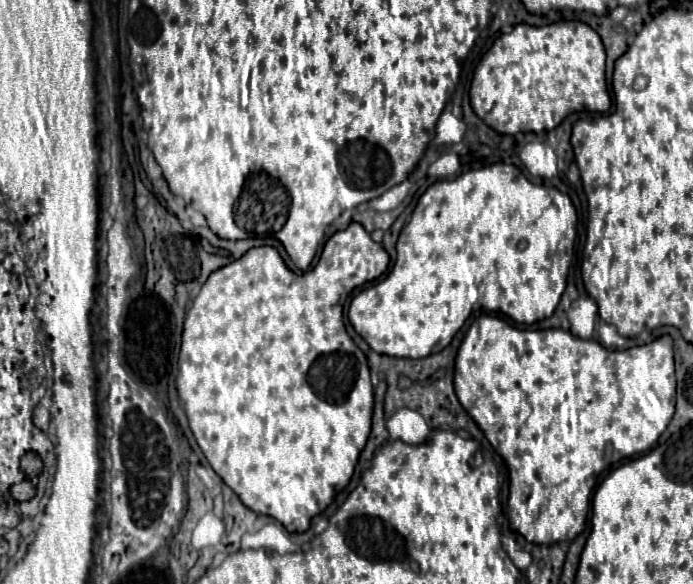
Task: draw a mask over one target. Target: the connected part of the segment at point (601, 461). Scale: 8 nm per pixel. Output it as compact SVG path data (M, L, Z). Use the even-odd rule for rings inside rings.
M479 315L473 321L471 329L467 331L467 335L459 347L457 361L455 361L455 391L457 391L461 405L475 419L475 423L483 429L489 443L495 447L495 451L507 463L509 496L506 513L510 526L515 532L519 531L527 541L539 543L539 545L575 539L583 531L585 519L589 513L591 493L597 485L599 475L623 459L629 459L629 457L649 451L657 443L657 439L665 431L665 427L669 425L669 419L675 413L676 383L675 365L673 365L673 339L669 335L661 335L659 339L655 339L647 345L637 345L637 347L631 347L625 351L611 351L611 349L605 349L603 345L599 345L599 341L595 341L595 339L577 339L575 335L571 335L569 331L563 331L563 329L537 329L537 331L519 329L495 315Z

